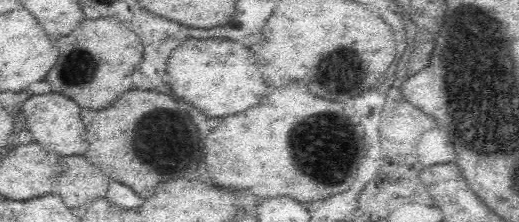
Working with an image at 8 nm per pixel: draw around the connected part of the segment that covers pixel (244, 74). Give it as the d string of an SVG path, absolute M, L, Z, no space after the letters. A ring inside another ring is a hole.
M188 39L172 51L166 71L172 77L170 85L174 91L208 117L226 117L246 111L256 105L266 91L264 79L254 65L254 55L238 41Z

